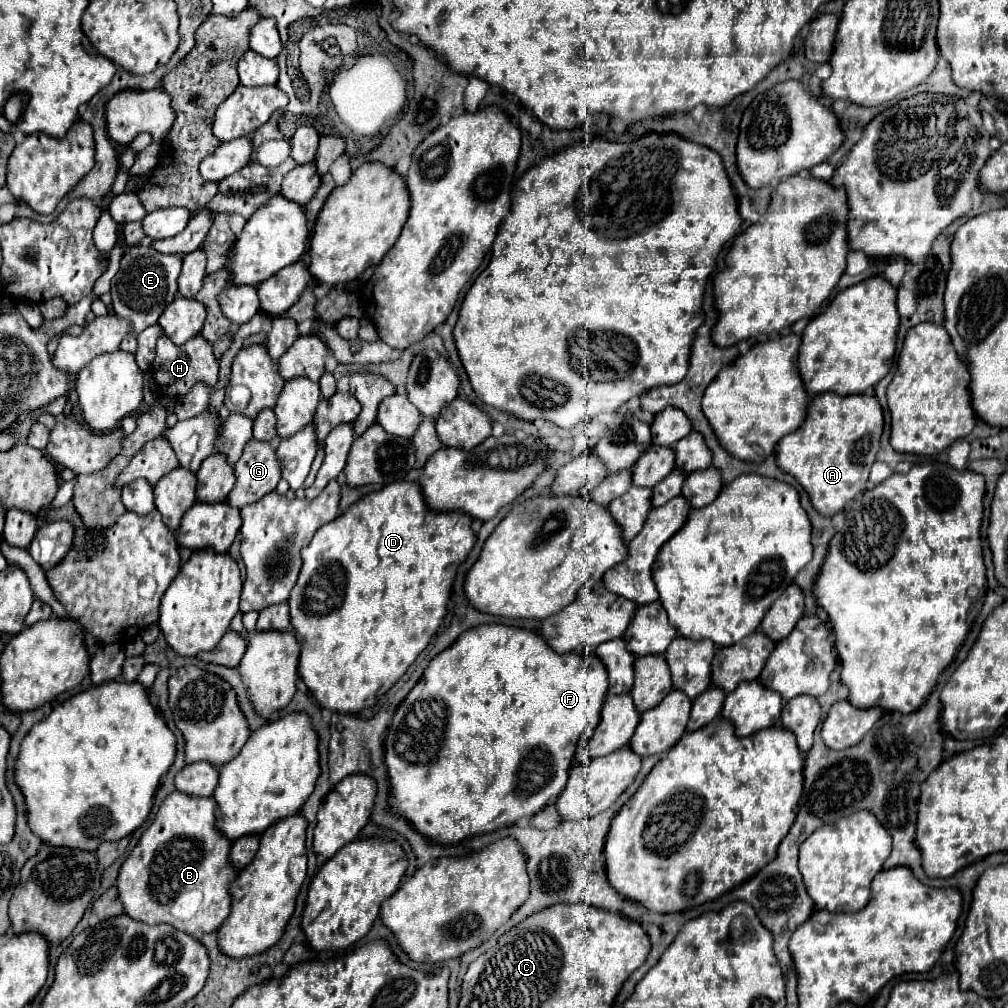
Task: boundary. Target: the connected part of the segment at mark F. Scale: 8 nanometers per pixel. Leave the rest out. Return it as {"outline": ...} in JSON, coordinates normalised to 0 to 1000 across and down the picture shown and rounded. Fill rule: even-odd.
{"outline":[[[475,620],[461,626],[447,642],[443,642],[428,660],[424,668],[420,668],[416,680],[408,684],[408,688],[400,693],[392,711],[388,715],[384,733],[382,733],[382,755],[386,763],[386,777],[388,777],[388,803],[400,809],[416,826],[426,830],[434,836],[455,836],[461,830],[477,828],[491,824],[499,818],[509,818],[517,811],[531,809],[545,797],[553,795],[557,789],[566,757],[572,747],[572,737],[582,721],[584,715],[592,715],[596,711],[596,703],[602,689],[602,662],[592,650],[574,650],[574,648],[551,648],[543,634],[535,626],[517,624],[517,622],[503,622],[503,620]]]}

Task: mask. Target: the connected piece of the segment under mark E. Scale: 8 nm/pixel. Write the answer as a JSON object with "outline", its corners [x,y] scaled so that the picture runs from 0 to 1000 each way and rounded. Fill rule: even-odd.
{"outline":[[[128,245],[120,255],[120,265],[110,279],[110,295],[112,295],[112,309],[122,318],[128,318],[132,328],[120,338],[120,346],[130,350],[136,348],[136,332],[154,322],[162,307],[174,297],[176,291],[176,277],[180,273],[182,253],[172,251],[164,253],[154,249],[152,245]]]}

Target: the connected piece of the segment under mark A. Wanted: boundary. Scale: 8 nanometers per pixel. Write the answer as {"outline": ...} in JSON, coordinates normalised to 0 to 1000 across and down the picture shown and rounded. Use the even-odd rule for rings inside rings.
{"outline":[[[814,390],[807,394],[799,420],[789,428],[777,434],[773,438],[771,445],[771,461],[789,471],[793,479],[799,483],[799,487],[805,493],[807,503],[814,511],[828,511],[838,503],[840,497],[844,497],[850,489],[856,489],[860,485],[862,467],[868,459],[868,451],[872,447],[872,438],[876,432],[876,406],[868,392],[830,392],[830,390]]]}

